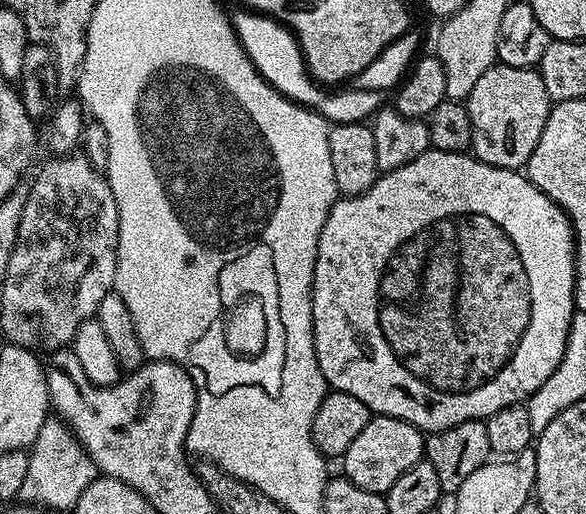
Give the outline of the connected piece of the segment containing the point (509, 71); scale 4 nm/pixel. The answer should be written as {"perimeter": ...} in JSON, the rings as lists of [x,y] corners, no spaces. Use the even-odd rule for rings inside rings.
{"perimeter":[[[497,64],[482,72],[466,105],[472,129],[470,150],[475,158],[503,170],[520,170],[527,167],[554,103],[548,97],[546,84],[542,84],[539,69]]]}

